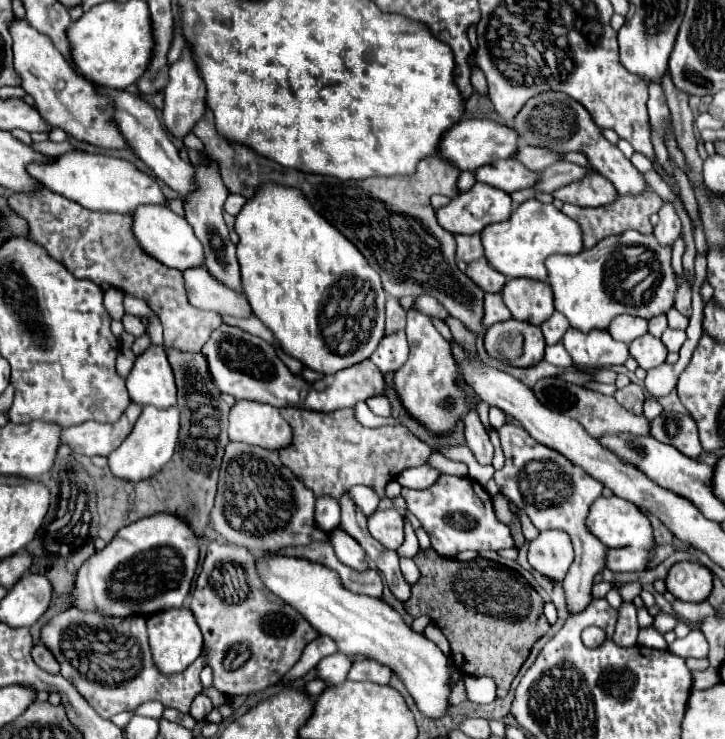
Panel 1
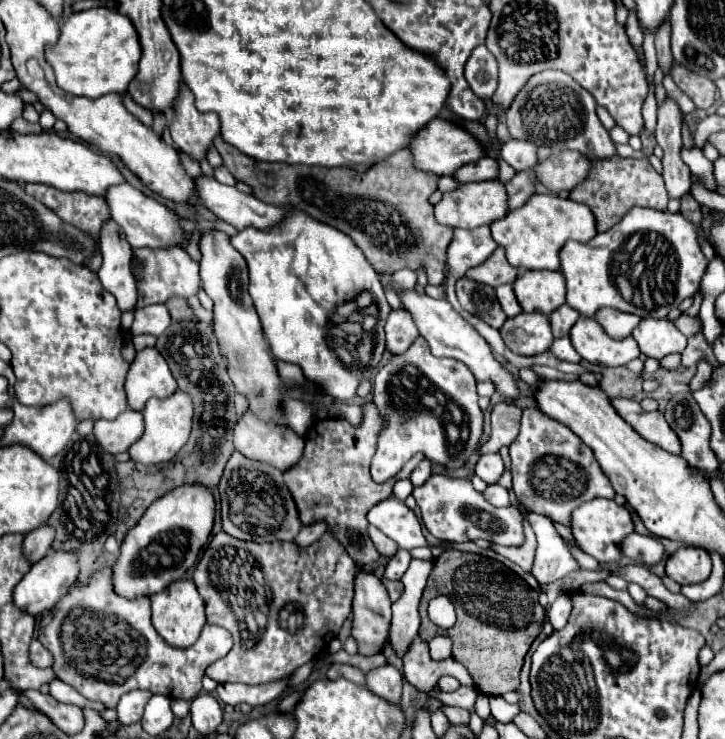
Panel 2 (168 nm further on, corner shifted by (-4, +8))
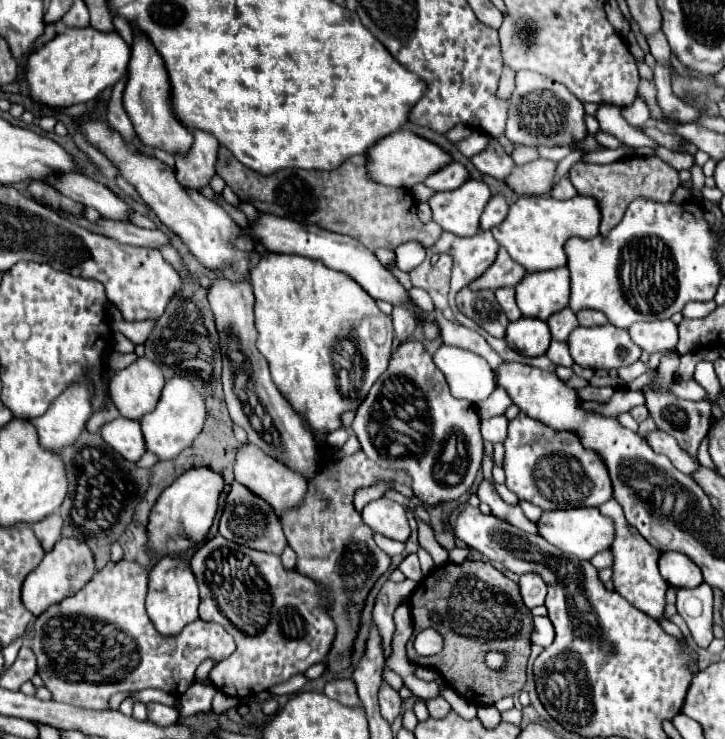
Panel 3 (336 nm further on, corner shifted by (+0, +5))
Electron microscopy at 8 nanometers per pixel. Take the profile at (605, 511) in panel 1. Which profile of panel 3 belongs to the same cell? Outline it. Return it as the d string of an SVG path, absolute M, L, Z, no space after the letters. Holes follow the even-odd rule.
M572 508L572 510L550 510L542 512L536 522L538 534L544 536L546 542L560 548L566 554L574 554L580 560L590 560L594 554L608 550L614 540L614 524L610 518L602 516L598 508Z

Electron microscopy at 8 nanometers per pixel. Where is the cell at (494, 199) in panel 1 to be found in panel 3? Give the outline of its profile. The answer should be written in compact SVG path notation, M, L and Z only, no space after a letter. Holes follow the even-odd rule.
M466 180L456 190L434 192L428 200L432 210L432 220L456 236L474 236L478 234L480 214L490 200L490 190L480 180Z

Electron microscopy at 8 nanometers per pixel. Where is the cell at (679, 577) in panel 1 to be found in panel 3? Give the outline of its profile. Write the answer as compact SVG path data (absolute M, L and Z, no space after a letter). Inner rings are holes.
M674 550L662 552L658 566L662 578L674 588L694 588L702 584L700 568L694 562L690 562L688 556L682 552L674 552Z

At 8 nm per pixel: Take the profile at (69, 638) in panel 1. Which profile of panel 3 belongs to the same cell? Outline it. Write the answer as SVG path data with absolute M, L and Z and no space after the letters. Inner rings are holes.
M108 562L78 594L50 606L46 612L42 612L42 616L36 618L32 652L38 660L38 676L52 692L54 702L66 702L88 710L108 710L108 700L116 692L160 688L168 694L180 696L192 686L194 672L200 662L206 658L224 660L236 650L234 638L216 622L196 620L178 632L178 636L162 636L156 632L144 608L146 584L148 570L138 562Z

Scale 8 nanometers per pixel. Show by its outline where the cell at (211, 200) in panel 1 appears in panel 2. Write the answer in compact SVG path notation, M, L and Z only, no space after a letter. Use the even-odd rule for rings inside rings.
M204 231L200 239L200 253L202 287L214 301L214 333L222 355L228 359L228 373L236 391L248 397L250 411L264 421L286 423L280 413L282 395L278 391L280 379L276 363L266 351L260 321L248 295L248 267L244 257L230 245L230 235L224 231Z

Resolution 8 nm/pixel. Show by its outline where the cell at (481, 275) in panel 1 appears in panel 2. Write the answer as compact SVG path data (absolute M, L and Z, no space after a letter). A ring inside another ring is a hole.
M498 247L488 261L484 261L482 265L476 265L474 269L470 269L470 273L466 273L468 279L474 279L478 283L490 285L490 287L498 287L504 283L512 283L518 277L518 269L514 269L506 257L504 257L504 249Z

